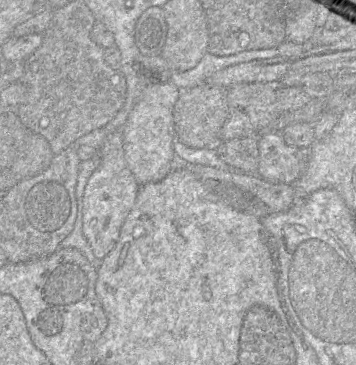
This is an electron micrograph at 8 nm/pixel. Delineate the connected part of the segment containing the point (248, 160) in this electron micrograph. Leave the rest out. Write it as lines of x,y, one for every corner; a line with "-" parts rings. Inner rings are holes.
256,136
222,142
216,149
216,153
224,163
244,174
257,173
259,150

